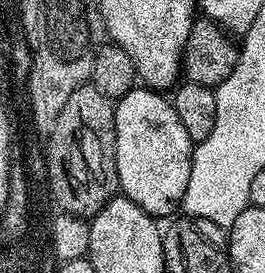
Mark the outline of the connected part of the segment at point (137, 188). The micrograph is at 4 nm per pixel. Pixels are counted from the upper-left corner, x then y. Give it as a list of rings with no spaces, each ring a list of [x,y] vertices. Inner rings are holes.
[[[137,85],[114,103],[119,190],[153,217],[171,216],[171,211],[183,204],[194,150],[190,133],[178,121],[171,98],[160,95],[159,90]]]

